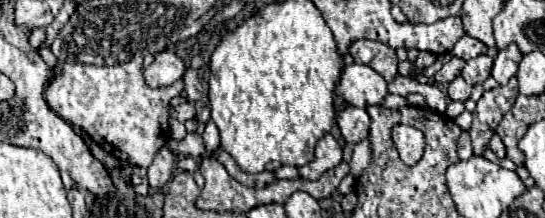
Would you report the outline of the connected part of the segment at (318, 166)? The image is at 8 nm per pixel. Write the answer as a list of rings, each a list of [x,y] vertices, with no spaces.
[[[326,134],[316,144],[316,158],[310,164],[298,168],[298,172],[306,180],[318,180],[326,170],[338,166],[340,162],[342,162],[342,148],[334,140],[334,136]]]

